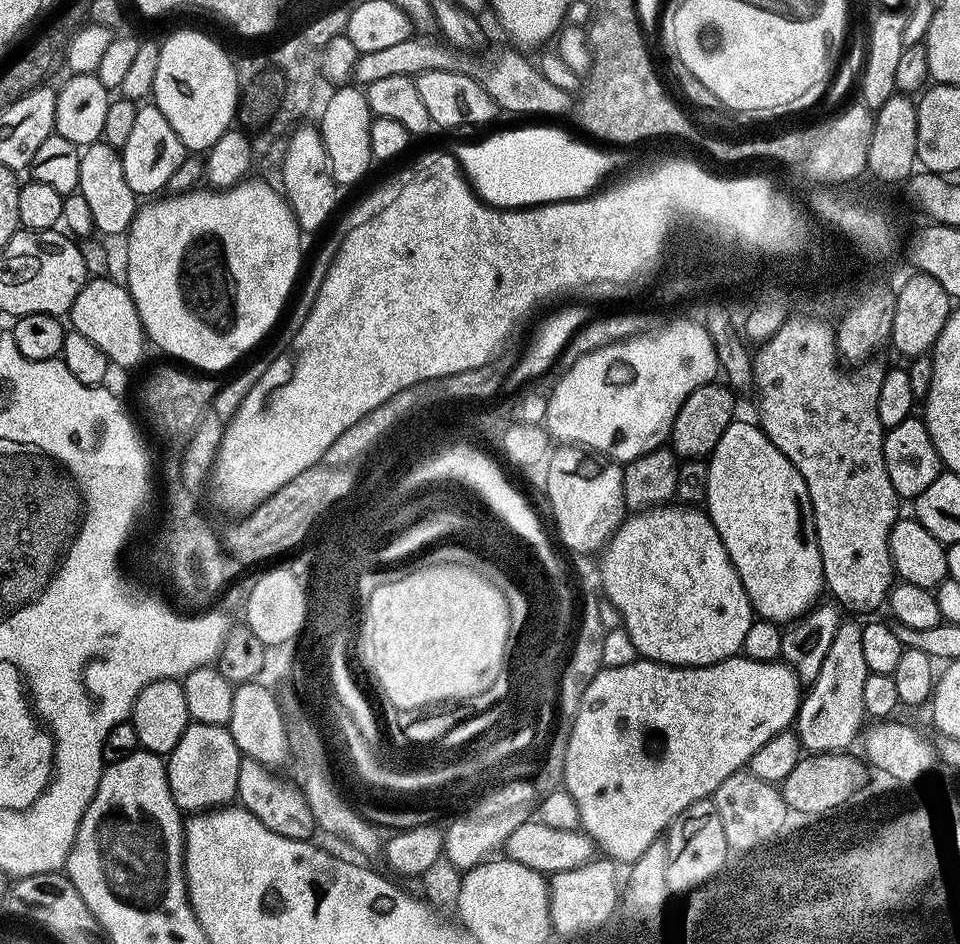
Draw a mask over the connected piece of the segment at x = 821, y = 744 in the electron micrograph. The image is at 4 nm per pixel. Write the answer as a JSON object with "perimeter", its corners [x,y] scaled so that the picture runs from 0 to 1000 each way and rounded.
{"perimeter":[[[876,659],[873,672],[865,690],[856,700],[856,710],[852,718],[845,721],[846,729],[836,734],[833,752],[829,755],[827,774],[833,782],[834,793],[839,798],[879,797],[888,787],[893,787],[902,767],[902,755],[898,748],[898,734],[902,727],[903,708],[901,692],[898,685],[899,664],[894,660]]]}

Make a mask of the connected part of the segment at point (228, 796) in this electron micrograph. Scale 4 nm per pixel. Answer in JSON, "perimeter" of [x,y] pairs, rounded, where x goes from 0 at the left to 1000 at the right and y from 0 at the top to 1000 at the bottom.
{"perimeter":[[[197,766],[190,782],[185,782],[185,790],[173,802],[177,841],[181,841],[189,861],[203,862],[241,853],[246,847],[251,804],[252,798],[236,770]]]}

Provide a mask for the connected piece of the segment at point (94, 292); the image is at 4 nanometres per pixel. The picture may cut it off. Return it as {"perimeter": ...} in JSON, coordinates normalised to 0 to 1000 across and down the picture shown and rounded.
{"perimeter":[[[111,291],[92,296],[85,307],[81,307],[81,316],[77,316],[77,324],[69,335],[73,340],[74,351],[94,358],[94,362],[98,362],[98,367],[102,367],[102,371],[106,371],[106,375],[110,375],[113,382],[120,389],[122,386],[125,390],[138,390],[150,381],[150,346],[132,304],[126,298],[124,301],[115,296]]]}

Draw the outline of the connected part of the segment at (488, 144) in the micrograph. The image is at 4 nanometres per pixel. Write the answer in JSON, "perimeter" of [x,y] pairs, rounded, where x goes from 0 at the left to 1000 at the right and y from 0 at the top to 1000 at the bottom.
{"perimeter":[[[529,136],[493,153],[473,157],[475,171],[496,201],[497,208],[519,220],[546,216],[546,212],[580,212],[597,210],[617,198],[628,182],[645,167],[635,165],[628,156],[607,153],[583,136]]]}

